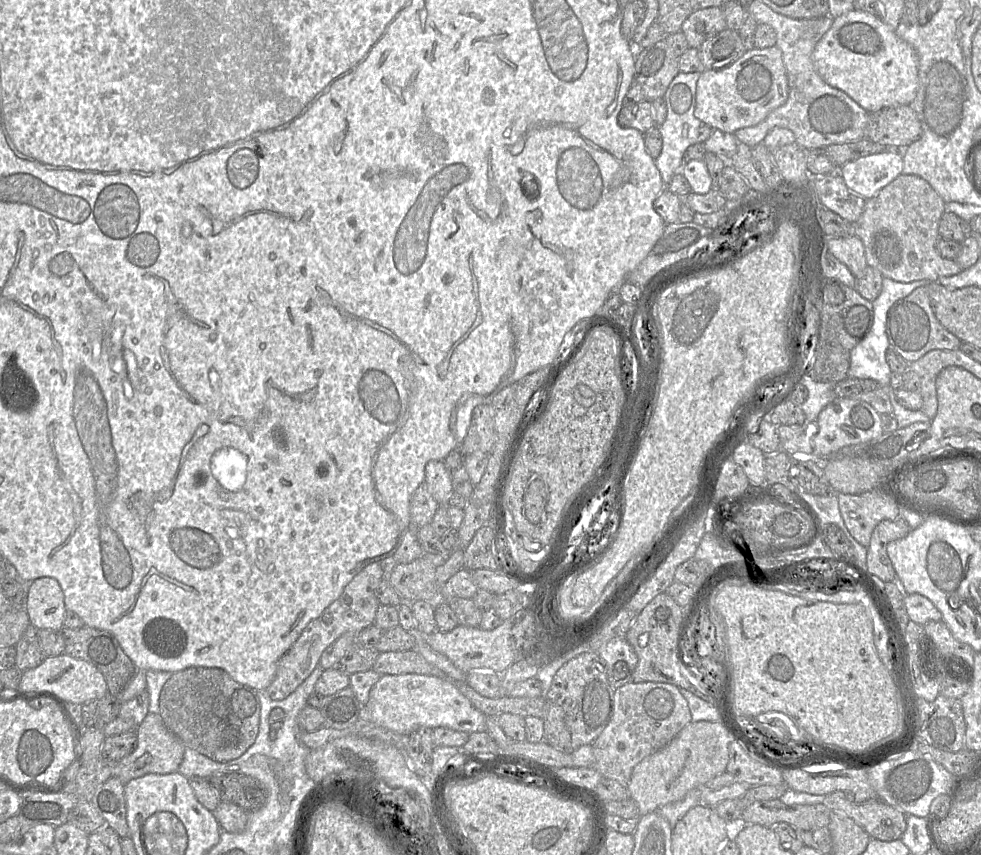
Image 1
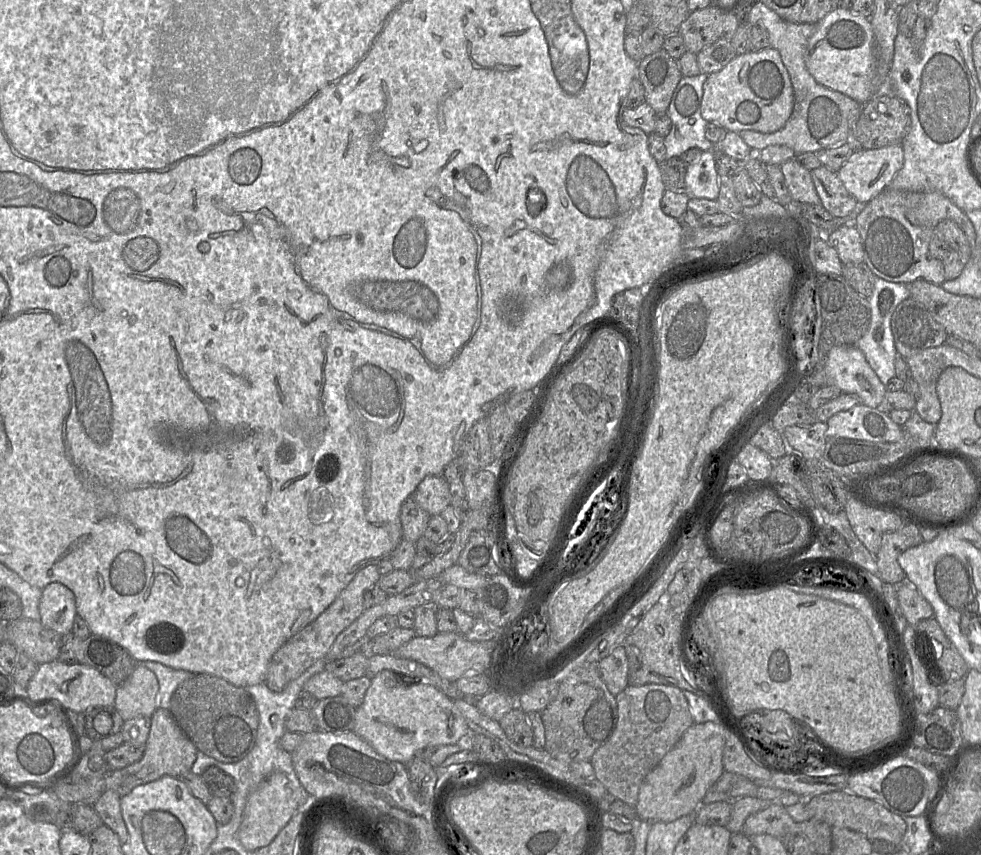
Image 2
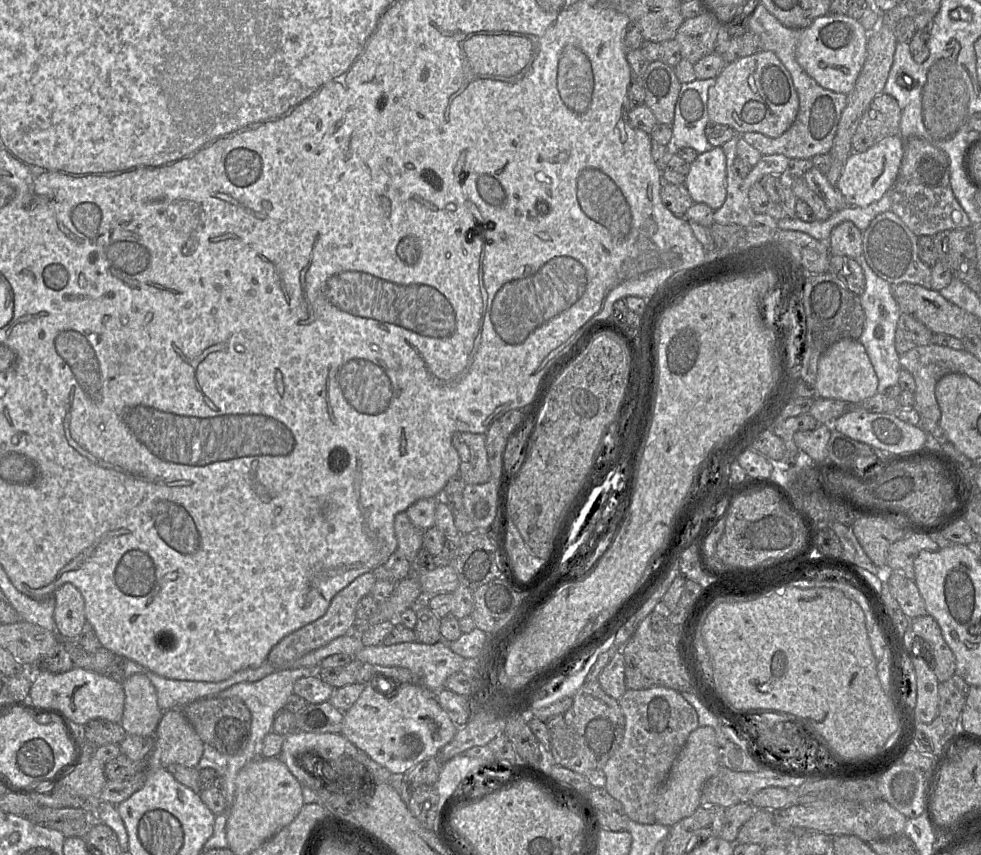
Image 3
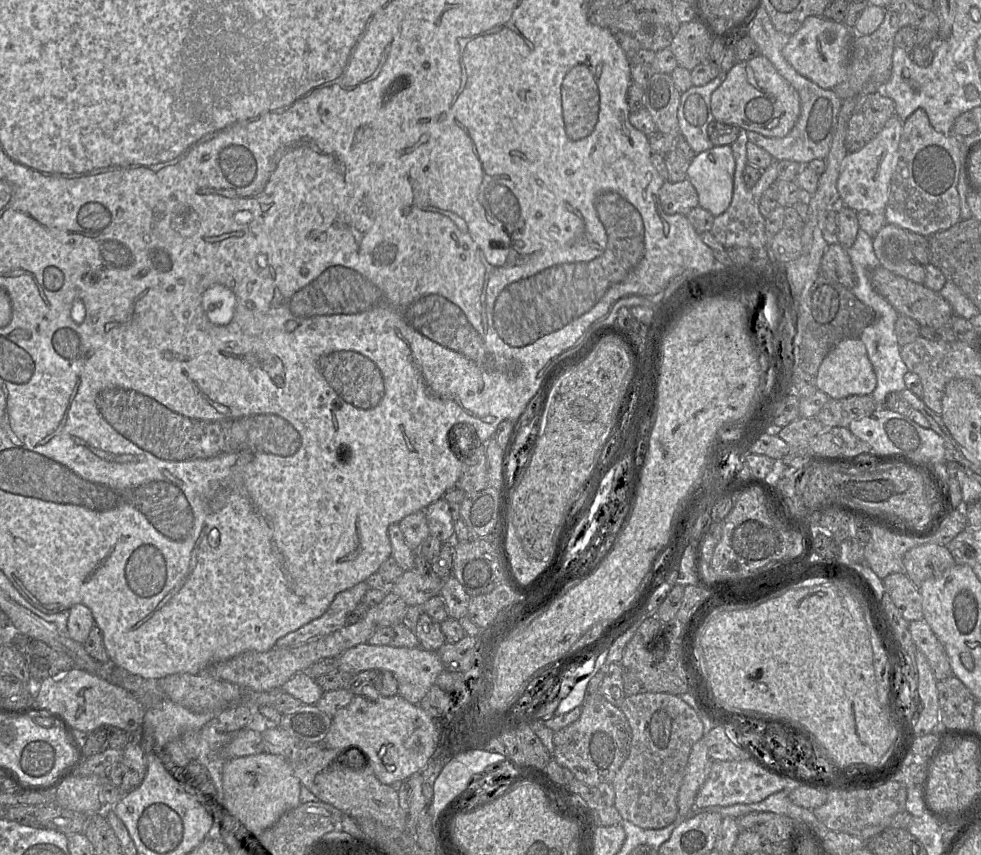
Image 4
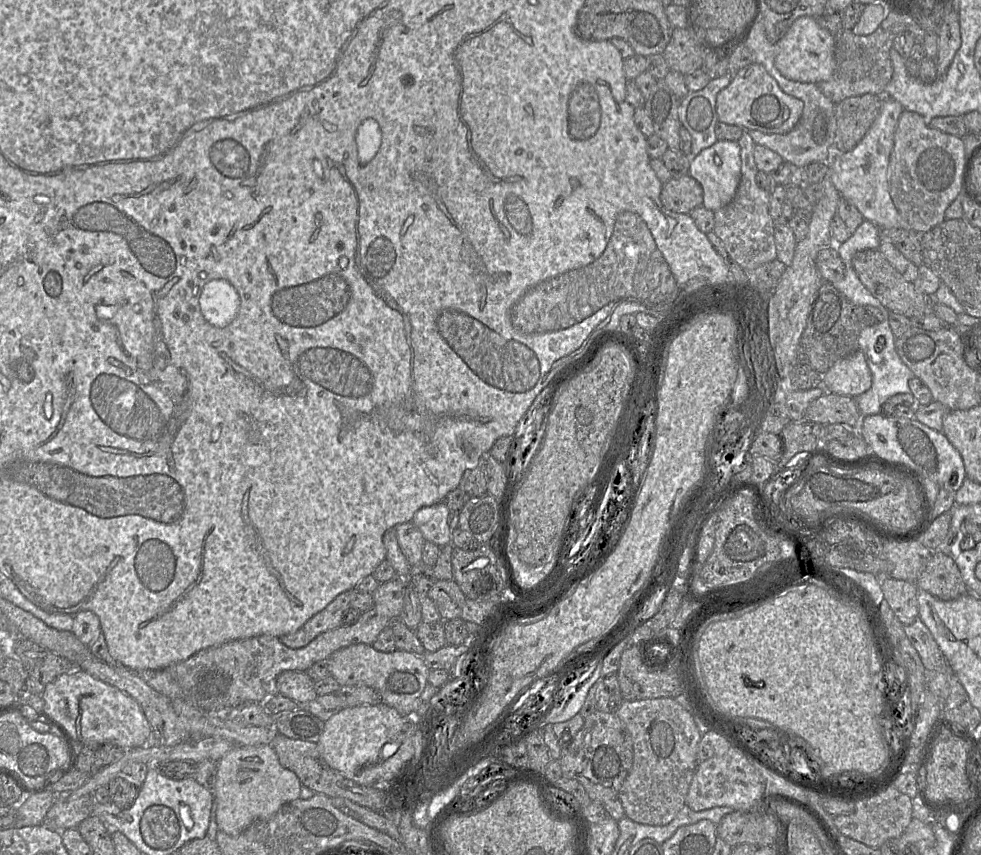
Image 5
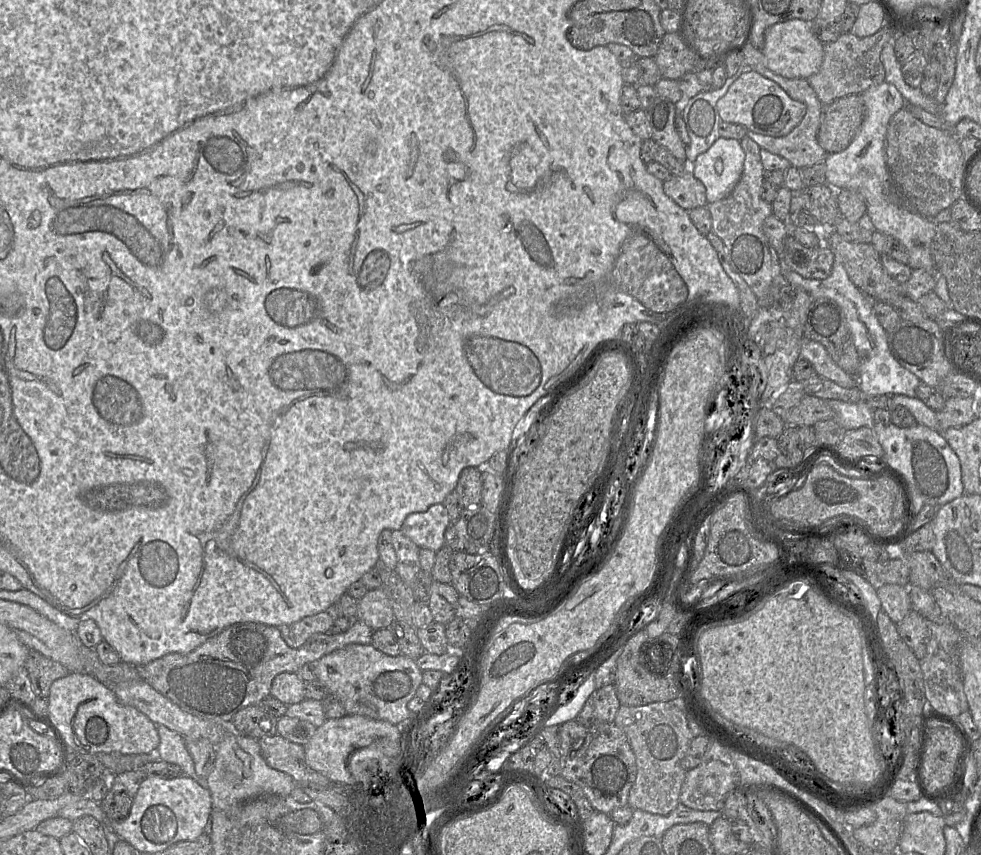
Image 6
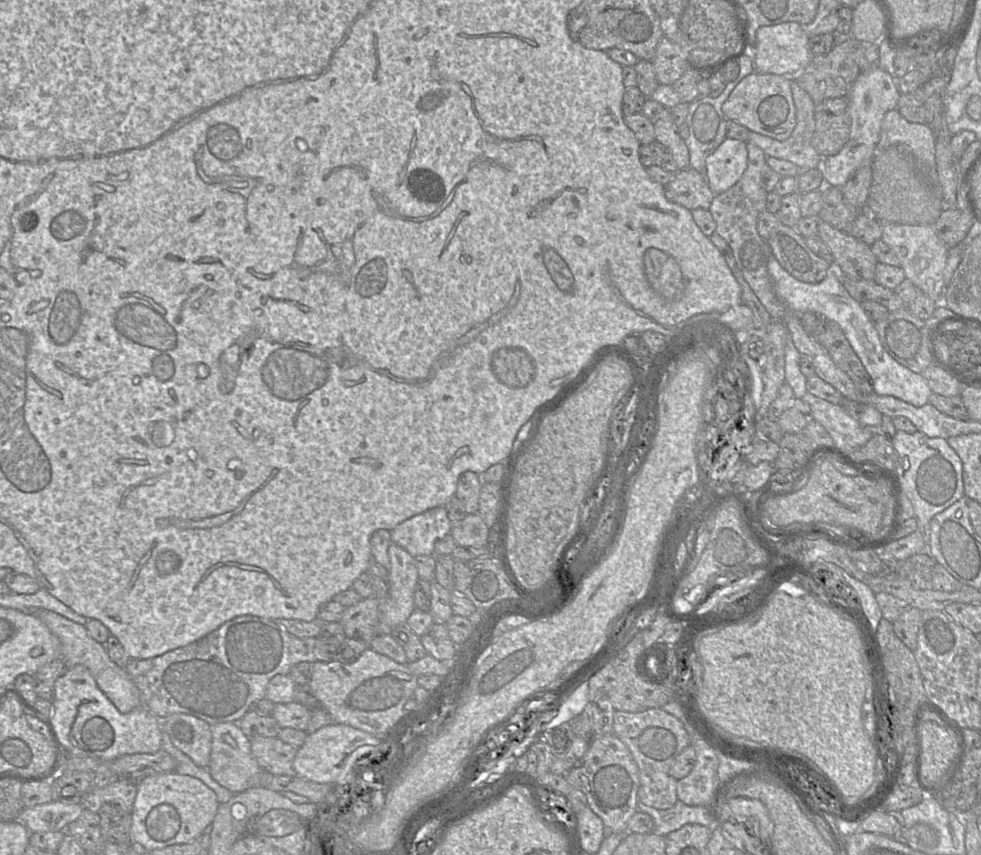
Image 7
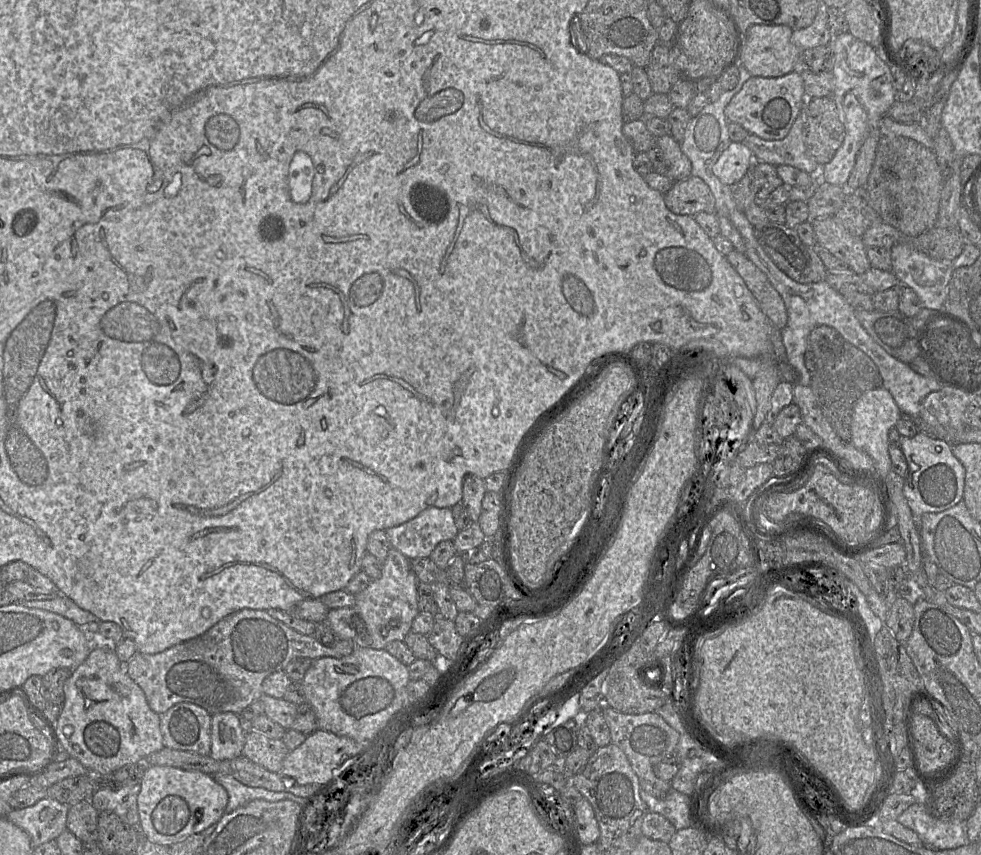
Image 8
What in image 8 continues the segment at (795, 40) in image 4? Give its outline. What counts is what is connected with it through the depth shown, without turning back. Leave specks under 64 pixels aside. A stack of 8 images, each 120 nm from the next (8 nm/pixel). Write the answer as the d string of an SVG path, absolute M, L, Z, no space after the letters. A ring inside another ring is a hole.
M752 25L743 36L737 63L756 77L781 77L798 70L802 50L791 42L792 33L786 25Z

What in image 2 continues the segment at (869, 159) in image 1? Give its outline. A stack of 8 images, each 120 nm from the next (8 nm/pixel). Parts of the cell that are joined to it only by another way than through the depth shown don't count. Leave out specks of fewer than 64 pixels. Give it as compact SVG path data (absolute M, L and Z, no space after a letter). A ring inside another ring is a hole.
M890 145L870 150L857 150L837 172L847 191L865 205L889 189L889 185L903 167L902 145Z

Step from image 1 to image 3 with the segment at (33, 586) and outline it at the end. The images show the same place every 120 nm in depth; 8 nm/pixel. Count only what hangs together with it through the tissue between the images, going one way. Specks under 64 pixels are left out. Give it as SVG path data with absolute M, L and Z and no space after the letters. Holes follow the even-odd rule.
M70 583L60 586L54 593L54 620L61 639L76 640L86 622L84 599Z

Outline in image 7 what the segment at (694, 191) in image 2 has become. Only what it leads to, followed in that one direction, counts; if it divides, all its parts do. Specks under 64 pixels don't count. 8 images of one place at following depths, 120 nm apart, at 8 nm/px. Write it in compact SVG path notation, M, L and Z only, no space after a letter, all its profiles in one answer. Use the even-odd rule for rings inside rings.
M726 138L706 159L705 177L711 191L718 195L738 182L747 168L746 142Z

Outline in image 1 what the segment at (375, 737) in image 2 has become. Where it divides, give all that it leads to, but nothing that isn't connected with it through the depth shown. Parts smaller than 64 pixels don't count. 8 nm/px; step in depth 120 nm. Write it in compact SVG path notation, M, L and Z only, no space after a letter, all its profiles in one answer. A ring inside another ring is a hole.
M415 673L384 674L372 686L368 701L361 706L361 718L398 734L410 734L420 727L447 727L466 733L486 731L486 716L457 689L452 679Z

